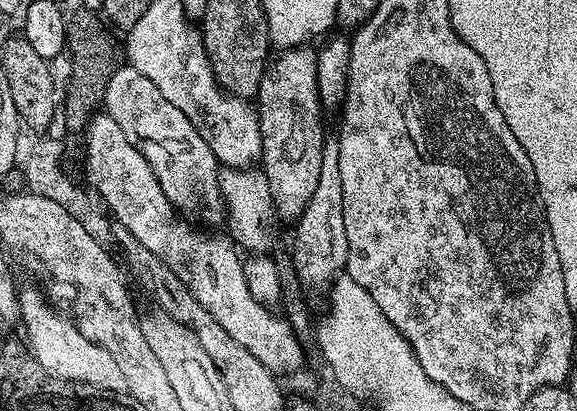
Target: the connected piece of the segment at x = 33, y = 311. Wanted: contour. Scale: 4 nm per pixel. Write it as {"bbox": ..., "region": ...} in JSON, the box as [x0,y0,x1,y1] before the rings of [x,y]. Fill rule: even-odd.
{"bbox":[19,288,123,388],"region":[[[23,288],[19,293],[19,319],[24,328],[25,338],[33,342],[42,364],[63,376],[92,380],[97,384],[106,384],[110,388],[123,388],[123,376],[119,368],[100,344],[94,344],[78,330],[74,319],[66,320],[59,312],[47,305],[47,300],[35,288]]]}

